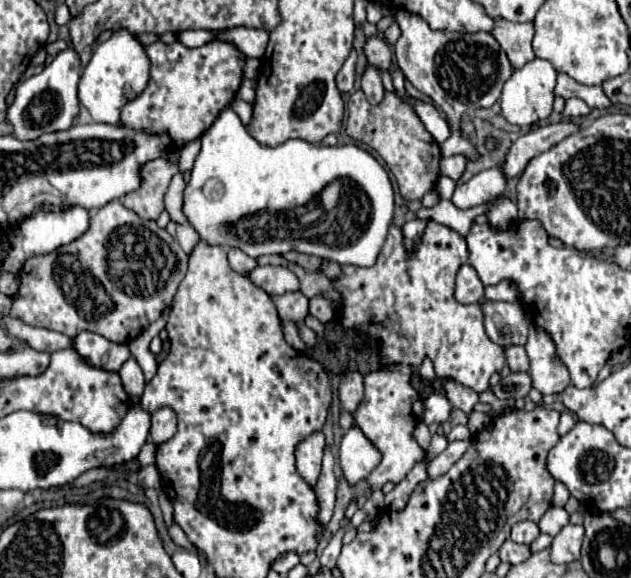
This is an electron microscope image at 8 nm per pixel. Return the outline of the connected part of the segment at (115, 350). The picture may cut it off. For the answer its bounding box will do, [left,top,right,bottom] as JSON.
[73,331,131,371]

